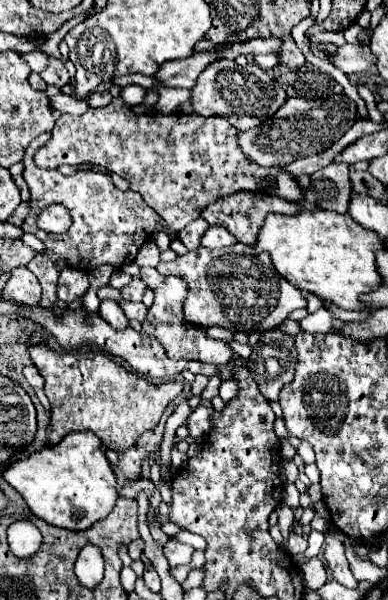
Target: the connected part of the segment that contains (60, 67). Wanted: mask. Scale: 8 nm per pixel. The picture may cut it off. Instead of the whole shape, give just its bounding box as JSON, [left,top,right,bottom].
[42,57,70,87]

